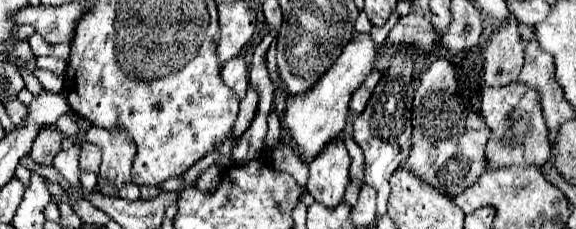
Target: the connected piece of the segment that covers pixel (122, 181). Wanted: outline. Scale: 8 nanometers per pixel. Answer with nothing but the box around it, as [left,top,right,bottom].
[86,126,136,196]

